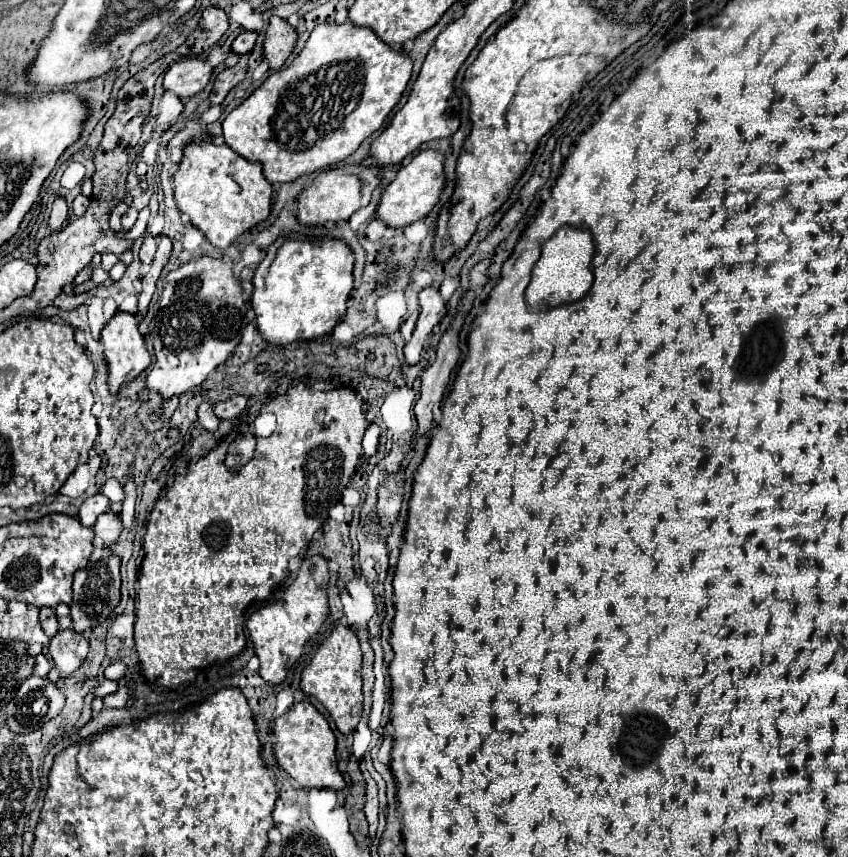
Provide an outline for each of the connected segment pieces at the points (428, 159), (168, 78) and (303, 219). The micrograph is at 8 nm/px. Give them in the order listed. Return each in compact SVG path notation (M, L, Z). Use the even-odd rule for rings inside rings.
M426 149L420 151L412 161L404 167L400 167L396 179L384 189L382 203L378 207L378 219L388 223L390 227L406 227L418 219L424 219L432 207L440 201L440 193L446 185L446 175L444 175L444 159L446 155L436 149Z
M202 57L178 61L164 75L164 89L176 91L178 97L186 103L192 95L200 93L208 85L212 71L214 67L208 63L208 59Z
M344 165L326 169L316 175L316 179L298 195L298 219L304 225L326 225L328 221L348 221L352 213L360 207L366 207L372 199L372 193L380 185L380 169L366 165Z

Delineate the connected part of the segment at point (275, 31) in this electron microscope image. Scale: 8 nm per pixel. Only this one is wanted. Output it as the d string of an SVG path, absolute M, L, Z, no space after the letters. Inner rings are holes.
M272 15L270 27L264 39L264 57L270 63L270 69L280 69L284 61L290 57L294 45L296 45L296 31L288 25L288 21Z

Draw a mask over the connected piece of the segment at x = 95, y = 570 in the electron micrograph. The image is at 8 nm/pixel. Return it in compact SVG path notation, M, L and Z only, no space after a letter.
M110 555L106 559L94 561L86 569L74 573L74 599L70 603L70 617L74 621L76 633L88 633L108 619L120 601L120 583L120 555Z

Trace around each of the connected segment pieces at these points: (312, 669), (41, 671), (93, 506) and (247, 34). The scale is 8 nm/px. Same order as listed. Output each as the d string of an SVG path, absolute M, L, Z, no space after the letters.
M336 625L328 639L322 641L312 661L304 667L300 689L306 695L316 697L332 715L340 733L354 733L362 715L362 677L360 677L362 653L356 633L350 627Z
M36 655L36 665L34 665L34 675L46 677L50 673L50 669L54 667L54 663L50 663L48 655Z
M96 493L96 495L88 497L88 499L80 505L78 519L80 519L86 527L92 527L92 525L94 525L94 521L98 519L98 515L100 515L100 513L104 513L108 507L110 507L108 497L104 497L102 493Z
M242 31L232 43L232 51L238 55L250 53L252 47L256 45L256 39L258 39L258 31Z

